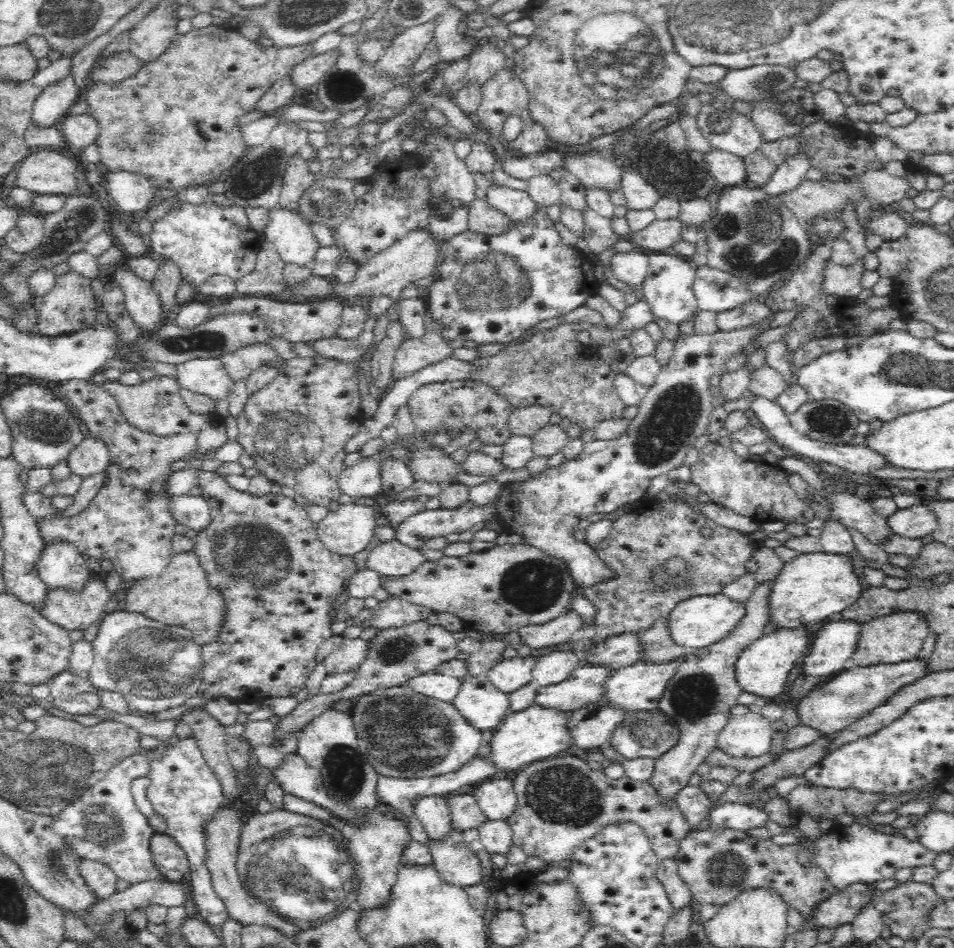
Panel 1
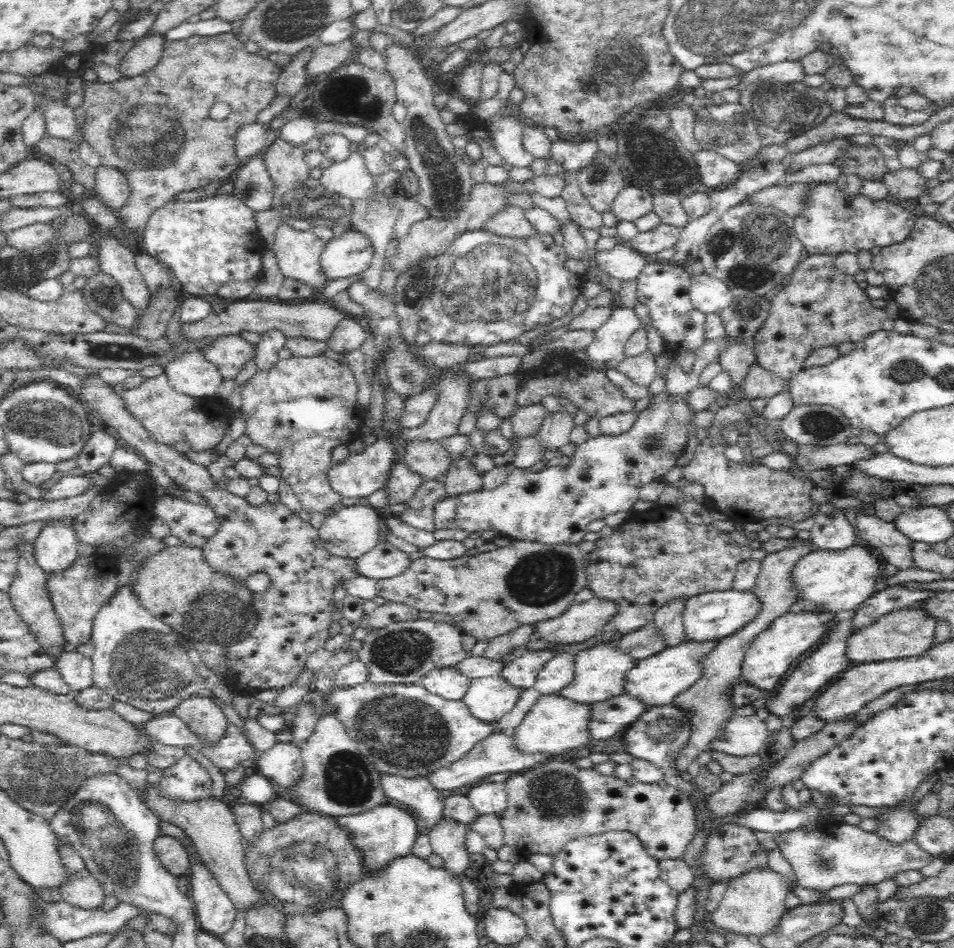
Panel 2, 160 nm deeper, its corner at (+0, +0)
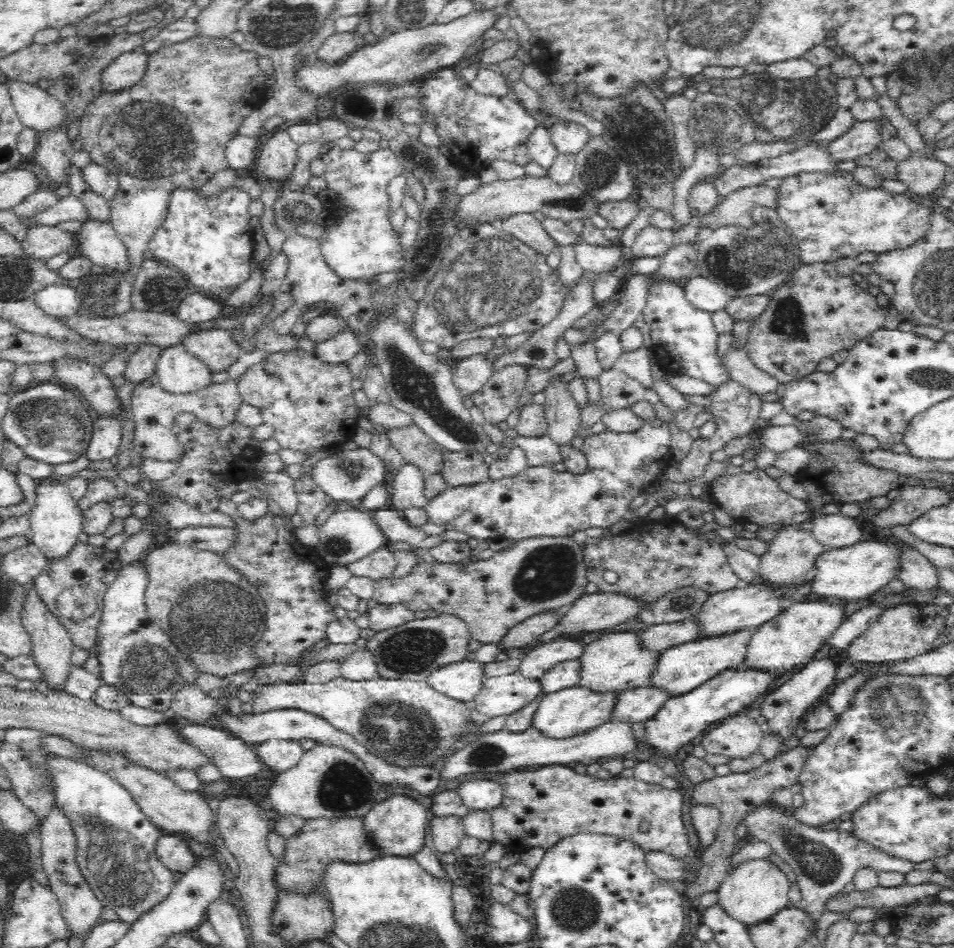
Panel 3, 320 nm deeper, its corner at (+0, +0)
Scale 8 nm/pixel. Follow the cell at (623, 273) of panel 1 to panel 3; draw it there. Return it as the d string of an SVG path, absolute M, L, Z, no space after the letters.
M612 242L610 247L596 247L585 243L576 245L576 262L583 272L602 273L612 268L630 266L629 252L618 242Z

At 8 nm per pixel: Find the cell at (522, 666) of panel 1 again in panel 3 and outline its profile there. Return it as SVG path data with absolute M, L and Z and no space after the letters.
M560 637L536 646L522 658L518 671L526 679L539 679L559 662L579 659L585 648L578 637Z

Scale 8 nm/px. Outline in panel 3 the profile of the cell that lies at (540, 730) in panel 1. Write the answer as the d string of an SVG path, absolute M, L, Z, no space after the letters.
M578 685L542 695L540 704L534 712L532 729L544 738L570 739L585 735L594 728L607 724L611 720L611 712L616 706L618 693L595 694L586 687Z

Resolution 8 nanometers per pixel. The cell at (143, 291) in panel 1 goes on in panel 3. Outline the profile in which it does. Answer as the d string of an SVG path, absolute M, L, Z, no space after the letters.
M109 220L85 221L77 237L79 254L90 260L92 265L106 266L128 275L128 251Z

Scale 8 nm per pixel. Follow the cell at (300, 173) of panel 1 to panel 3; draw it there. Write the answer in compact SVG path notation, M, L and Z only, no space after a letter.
M286 127L275 129L256 158L253 174L267 182L286 183L298 160L297 147Z

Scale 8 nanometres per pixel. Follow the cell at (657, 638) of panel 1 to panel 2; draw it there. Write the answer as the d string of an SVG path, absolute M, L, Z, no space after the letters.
M674 599L662 605L653 616L652 624L664 635L666 647L678 646L688 640L684 634L682 612L686 608L686 599Z

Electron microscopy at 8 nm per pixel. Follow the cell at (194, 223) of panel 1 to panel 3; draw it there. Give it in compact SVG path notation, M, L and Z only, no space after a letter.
M234 184L217 196L204 197L198 190L178 187L169 198L169 205L163 222L155 229L154 237L147 245L147 258L176 268L195 289L203 295L218 295L221 292L234 292L239 284L250 278L250 264L254 258L253 228L248 226L252 217L249 204L252 199L248 192Z

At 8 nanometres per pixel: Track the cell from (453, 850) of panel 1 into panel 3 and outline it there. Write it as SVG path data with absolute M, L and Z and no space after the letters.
M448 815L431 820L432 838L438 853L457 853L458 844L464 838L465 828L460 817Z

